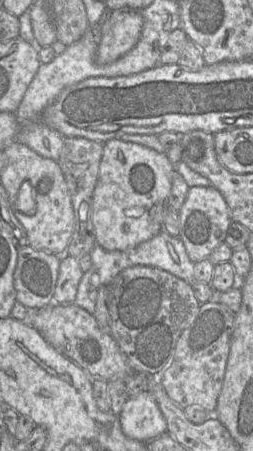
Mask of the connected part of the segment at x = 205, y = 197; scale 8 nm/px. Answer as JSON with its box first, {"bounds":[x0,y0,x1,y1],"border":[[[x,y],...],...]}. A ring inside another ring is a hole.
{"bounds":[178,186,232,264],"border":[[[213,186],[189,188],[178,216],[180,226],[178,238],[183,242],[187,255],[194,264],[208,259],[210,254],[224,243],[227,230],[232,222],[224,198]]]}

